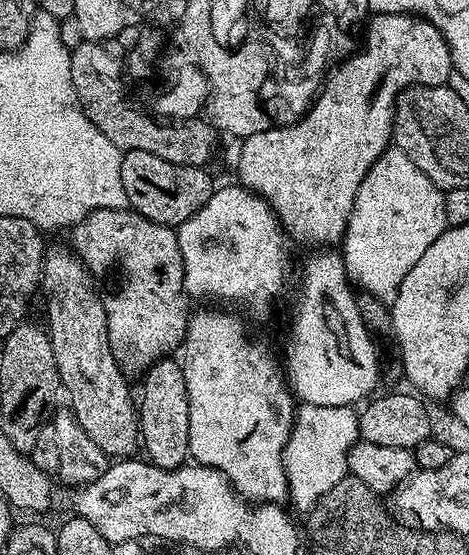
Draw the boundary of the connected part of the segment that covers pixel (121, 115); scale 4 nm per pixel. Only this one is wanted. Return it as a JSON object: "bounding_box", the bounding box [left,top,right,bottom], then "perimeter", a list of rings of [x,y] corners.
{"bounding_box":[69,40,213,166],"perimeter":[[[81,40],[76,47],[72,47],[69,59],[71,60],[71,84],[75,84],[77,100],[85,115],[115,144],[121,151],[138,150],[139,152],[151,152],[155,156],[163,156],[163,160],[171,160],[171,164],[183,164],[184,166],[206,165],[205,160],[209,156],[209,145],[213,142],[212,127],[208,121],[197,122],[189,130],[186,138],[173,126],[165,122],[156,122],[152,113],[144,109],[121,102],[123,88],[119,88],[115,61],[104,50],[102,43],[97,40]]]}

